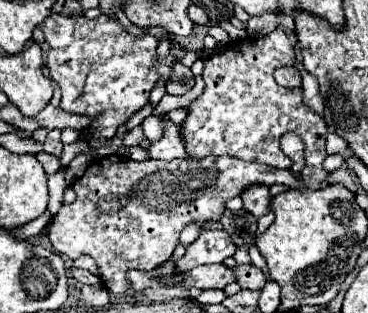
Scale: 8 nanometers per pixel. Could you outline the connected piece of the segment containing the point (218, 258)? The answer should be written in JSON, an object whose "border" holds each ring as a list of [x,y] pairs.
{"border":[[[201,231],[197,241],[187,247],[187,253],[175,261],[175,277],[167,283],[167,287],[173,287],[181,281],[181,277],[191,271],[197,265],[209,265],[209,263],[223,263],[227,257],[233,257],[237,247],[233,245],[229,233],[225,231]]]}

